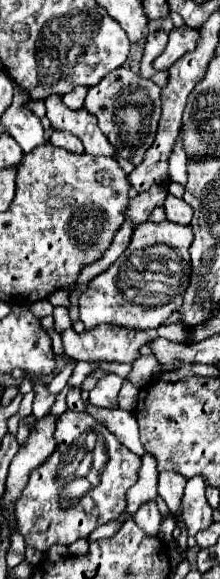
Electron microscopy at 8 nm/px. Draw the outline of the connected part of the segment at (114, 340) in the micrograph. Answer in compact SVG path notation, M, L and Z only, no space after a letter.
M180 323L170 325L161 325L159 328L148 330L133 330L133 328L117 328L117 326L109 326L109 324L101 324L101 328L93 328L93 330L85 330L81 334L77 334L73 328L63 330L63 348L65 348L65 356L73 358L76 361L106 361L106 362L135 362L141 352L139 348L143 344L147 344L153 338L163 337L173 342L185 342L189 339L189 333Z

